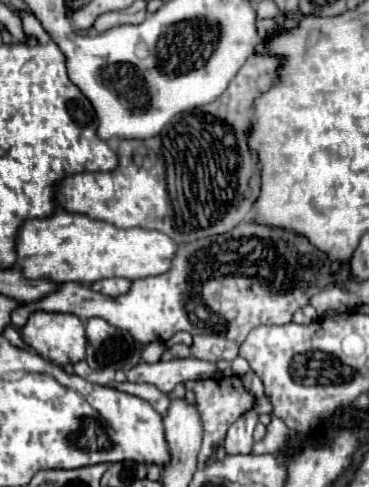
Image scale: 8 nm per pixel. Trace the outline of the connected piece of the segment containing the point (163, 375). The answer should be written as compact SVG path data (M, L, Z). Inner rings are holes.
M196 357L188 359L172 359L172 361L158 361L158 363L138 363L128 373L128 381L132 383L150 383L156 389L168 393L178 383L190 379L206 379L206 377L220 377L216 363L202 361Z

